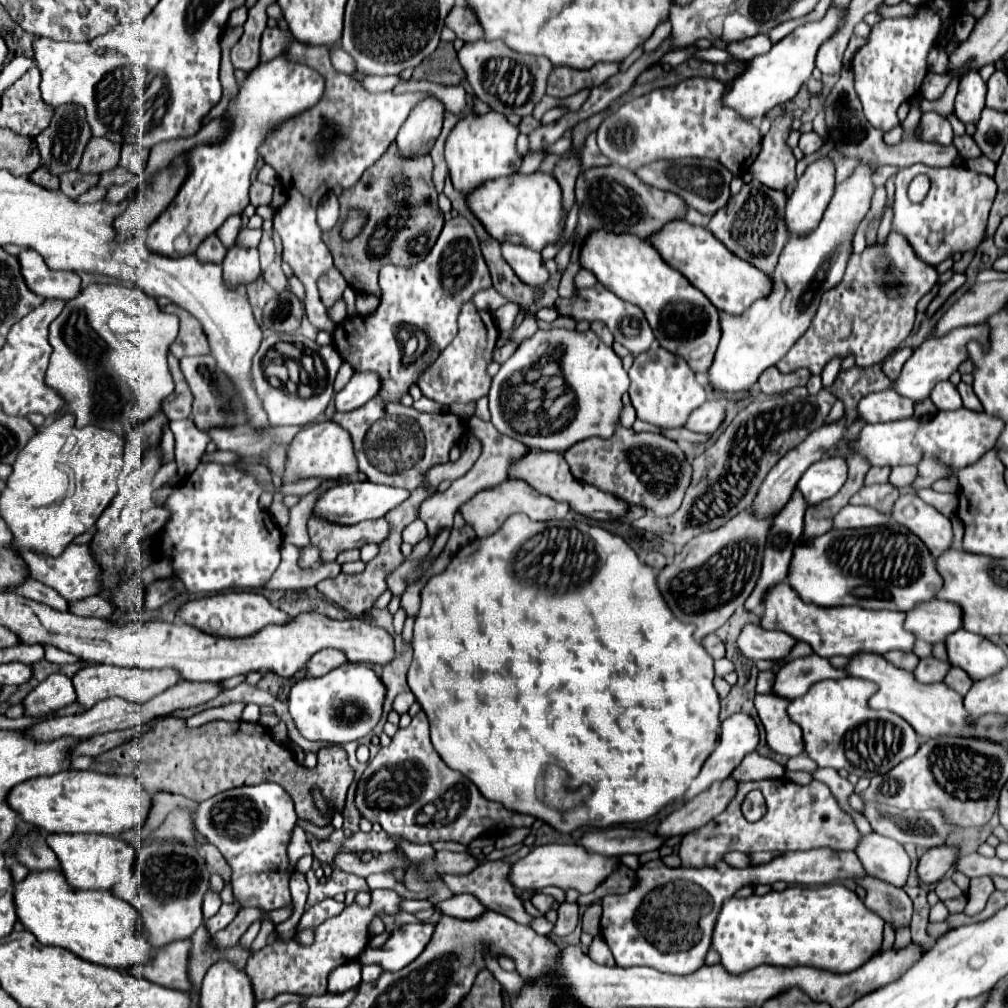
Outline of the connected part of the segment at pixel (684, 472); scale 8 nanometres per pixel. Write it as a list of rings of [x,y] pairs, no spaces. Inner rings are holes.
[[[619,427],[615,437],[591,437],[575,443],[563,453],[575,479],[591,483],[607,493],[625,499],[629,505],[643,505],[655,515],[665,517],[679,509],[685,489],[691,481],[691,465],[687,463],[679,445],[659,433],[635,433],[633,429]]]

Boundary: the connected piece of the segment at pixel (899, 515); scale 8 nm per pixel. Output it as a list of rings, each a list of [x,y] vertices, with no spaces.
[[[901,495],[893,509],[895,521],[911,529],[931,551],[933,557],[939,557],[953,545],[951,521],[941,515],[935,507],[923,503],[917,495]]]

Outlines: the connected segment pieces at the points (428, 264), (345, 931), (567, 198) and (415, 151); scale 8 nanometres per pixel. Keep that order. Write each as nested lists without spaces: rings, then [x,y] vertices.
[[[457,215],[445,223],[435,247],[421,263],[409,269],[385,265],[379,285],[383,291],[379,307],[371,315],[347,317],[337,325],[333,341],[355,371],[377,371],[383,381],[379,395],[397,403],[455,337],[461,305],[479,289],[491,287],[491,275],[473,225]]]
[[[375,889],[371,891],[369,905],[347,905],[339,915],[325,919],[321,925],[315,927],[315,939],[311,945],[301,945],[297,939],[277,941],[267,945],[251,955],[245,965],[245,973],[249,973],[255,991],[255,999],[271,999],[279,993],[297,993],[297,995],[323,995],[327,993],[327,977],[329,973],[347,963],[359,959],[365,951],[371,935],[369,925],[379,915],[397,915],[401,913],[403,897],[393,889]]]
[[[569,159],[569,161],[561,161],[555,167],[555,179],[559,181],[561,189],[563,189],[563,207],[569,213],[573,199],[575,199],[575,179],[579,175],[579,161],[577,159]]]
[[[437,97],[421,101],[411,111],[411,117],[407,117],[407,121],[401,125],[395,139],[397,153],[401,159],[411,159],[429,153],[429,149],[441,133],[443,111],[445,109]]]

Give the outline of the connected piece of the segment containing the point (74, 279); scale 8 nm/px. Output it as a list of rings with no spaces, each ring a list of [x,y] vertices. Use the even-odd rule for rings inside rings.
[[[25,249],[19,253],[21,273],[27,283],[39,297],[57,297],[57,299],[73,299],[81,291],[81,277],[77,273],[63,273],[47,269],[47,263],[33,249]]]

